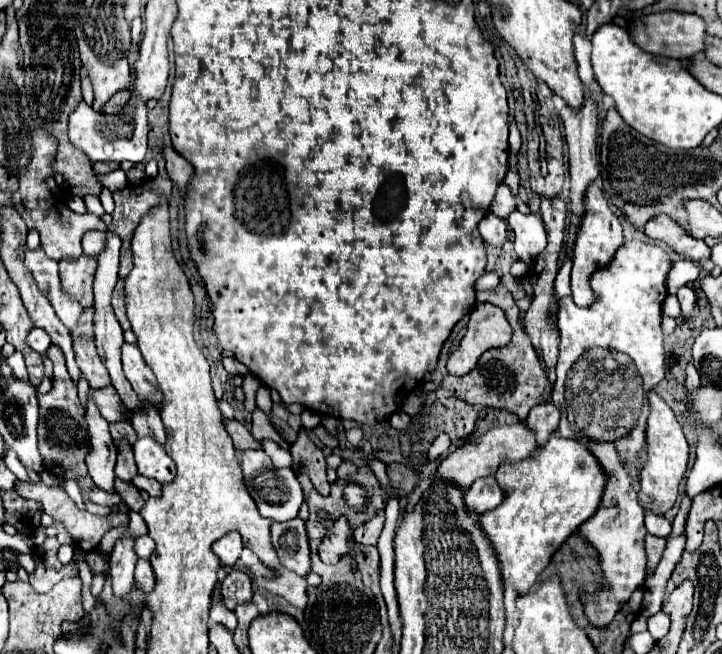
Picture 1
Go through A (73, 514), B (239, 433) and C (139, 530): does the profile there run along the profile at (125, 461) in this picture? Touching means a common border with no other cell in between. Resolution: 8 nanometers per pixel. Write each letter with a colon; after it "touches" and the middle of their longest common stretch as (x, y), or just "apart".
A: apart
B: apart
C: apart

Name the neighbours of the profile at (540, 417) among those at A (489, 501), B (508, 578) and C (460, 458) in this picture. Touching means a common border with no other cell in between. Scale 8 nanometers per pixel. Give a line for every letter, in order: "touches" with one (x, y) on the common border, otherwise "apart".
A: apart
B: touches (546, 442)
C: touches (532, 433)

